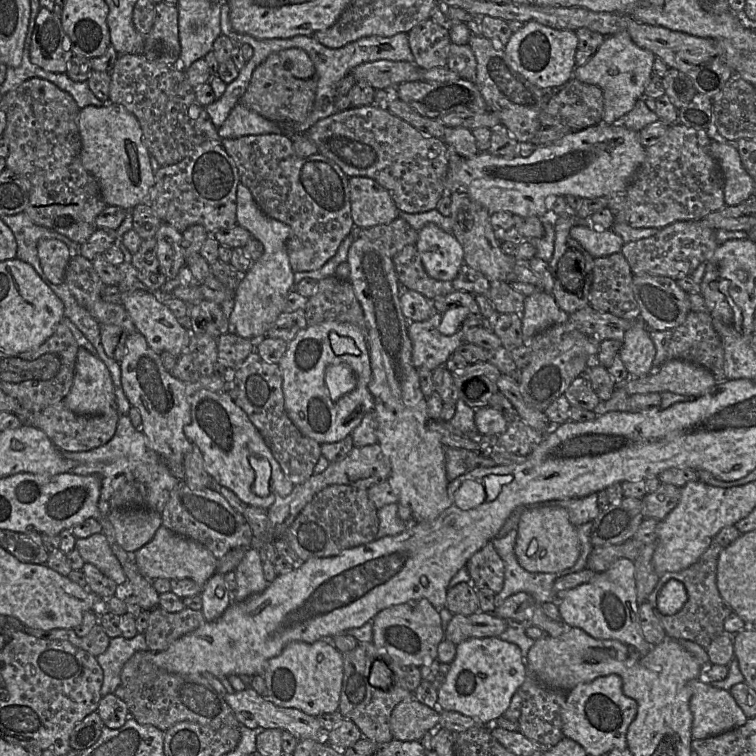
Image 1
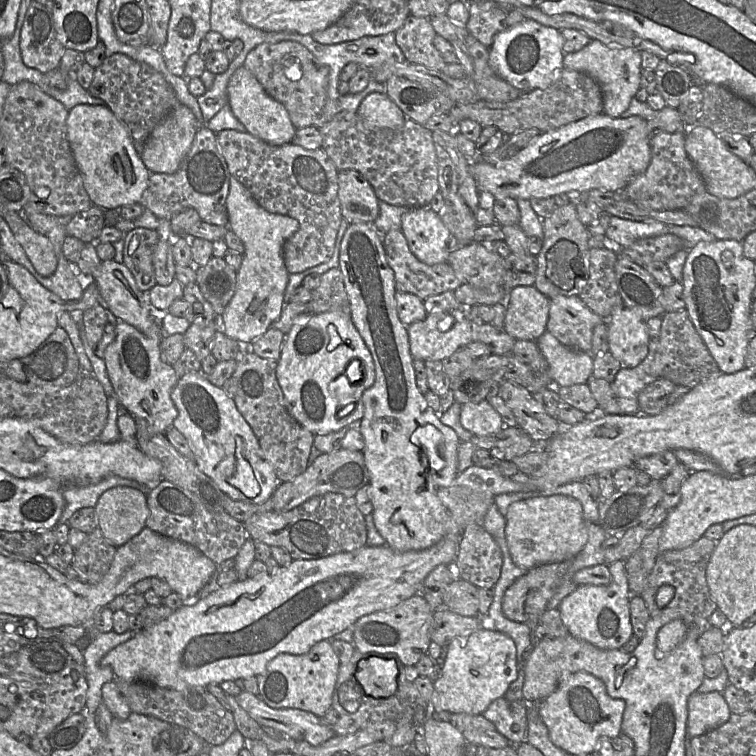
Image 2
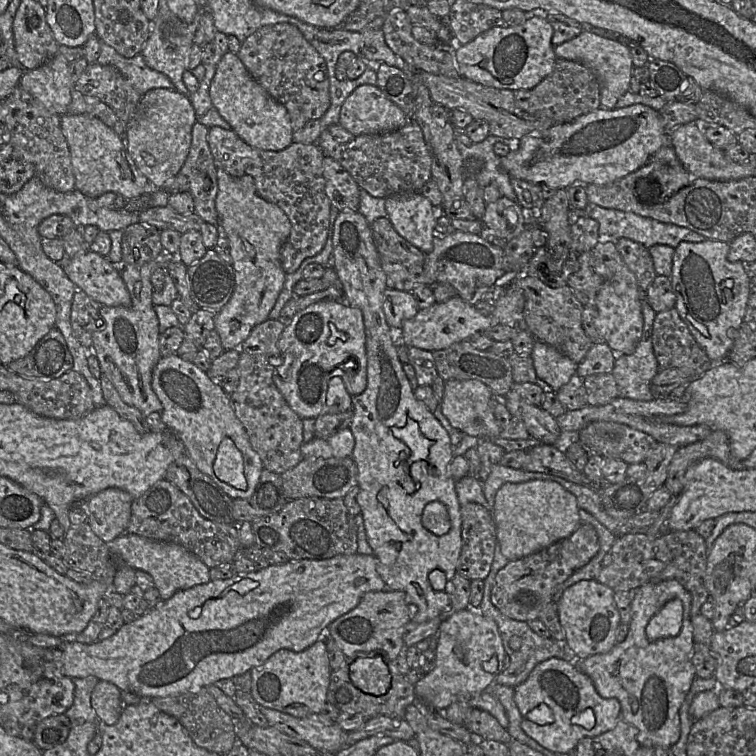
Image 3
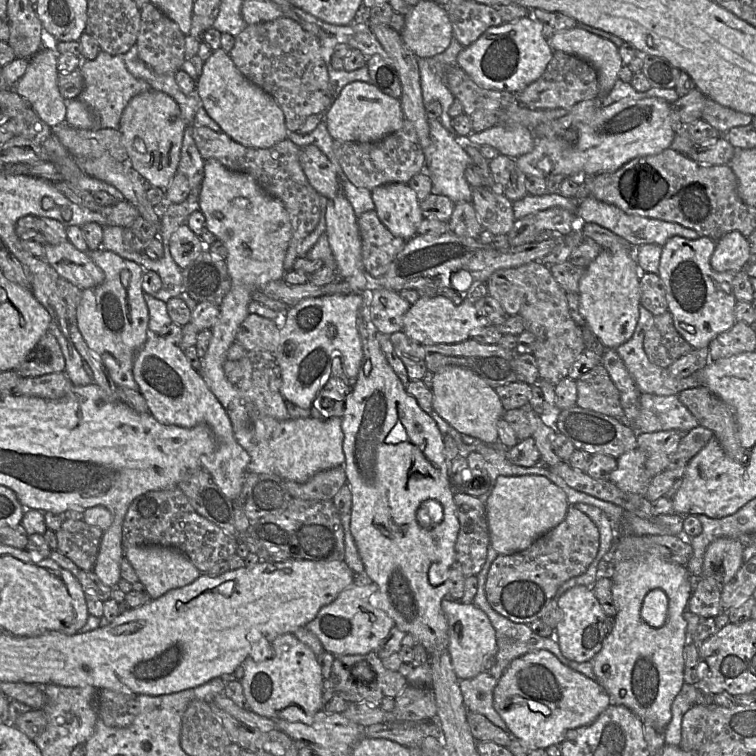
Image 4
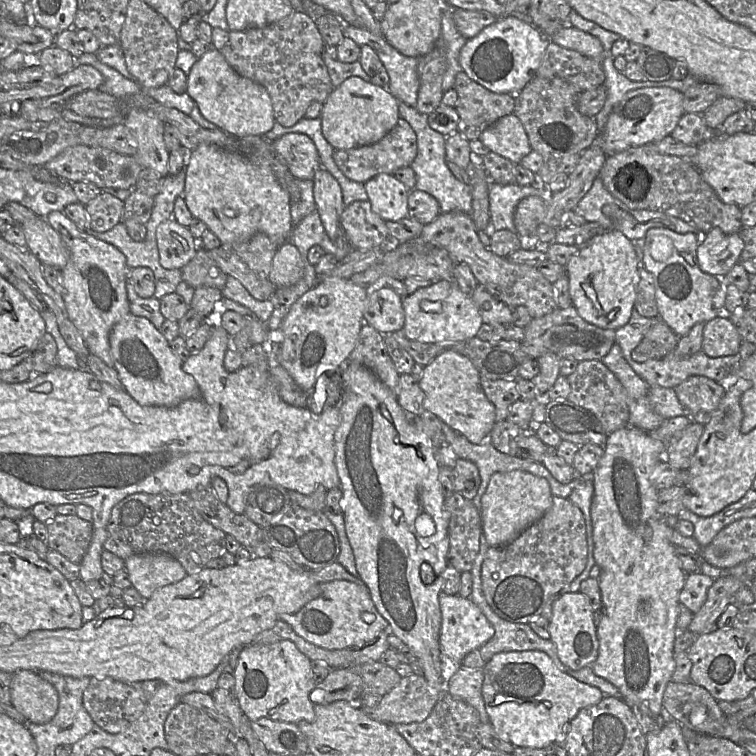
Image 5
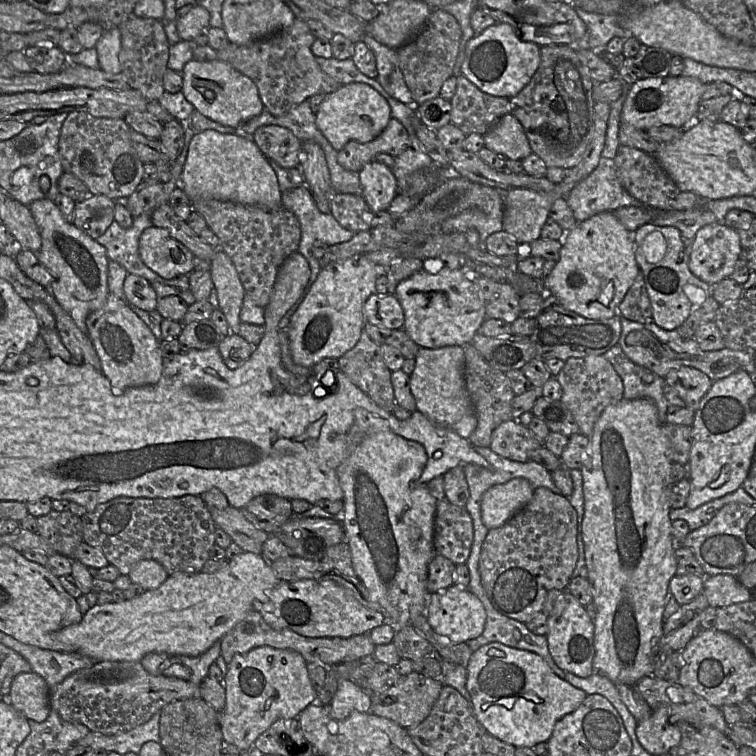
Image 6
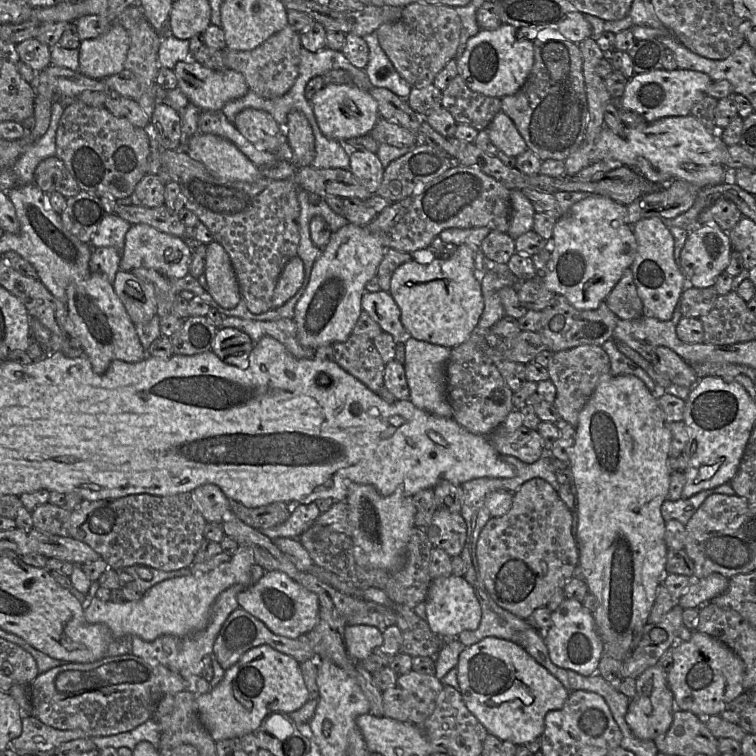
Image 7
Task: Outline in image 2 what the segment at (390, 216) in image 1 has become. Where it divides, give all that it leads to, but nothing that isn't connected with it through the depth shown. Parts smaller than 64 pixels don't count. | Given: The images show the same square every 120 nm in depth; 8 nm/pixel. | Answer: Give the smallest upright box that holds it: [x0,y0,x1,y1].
[338,171,379,225]

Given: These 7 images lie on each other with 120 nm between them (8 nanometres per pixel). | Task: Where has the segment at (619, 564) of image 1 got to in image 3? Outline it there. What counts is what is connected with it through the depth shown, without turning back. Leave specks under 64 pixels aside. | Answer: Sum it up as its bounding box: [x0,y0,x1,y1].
[558,580,620,660]

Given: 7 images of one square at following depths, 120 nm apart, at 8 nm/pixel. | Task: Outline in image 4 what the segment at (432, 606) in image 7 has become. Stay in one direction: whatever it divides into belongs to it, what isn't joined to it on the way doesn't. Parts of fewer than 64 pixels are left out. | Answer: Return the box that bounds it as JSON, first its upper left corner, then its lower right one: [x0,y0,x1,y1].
[441,597,497,679]

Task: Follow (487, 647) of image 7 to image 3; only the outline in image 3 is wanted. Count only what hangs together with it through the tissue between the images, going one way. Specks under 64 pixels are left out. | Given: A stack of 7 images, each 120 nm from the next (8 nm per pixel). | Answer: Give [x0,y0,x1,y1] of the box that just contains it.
[514,657,621,754]

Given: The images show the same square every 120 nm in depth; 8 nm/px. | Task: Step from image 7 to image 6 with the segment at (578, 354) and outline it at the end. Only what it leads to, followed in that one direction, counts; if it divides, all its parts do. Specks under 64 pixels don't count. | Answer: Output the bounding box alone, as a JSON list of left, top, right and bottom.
[555,355,624,437]

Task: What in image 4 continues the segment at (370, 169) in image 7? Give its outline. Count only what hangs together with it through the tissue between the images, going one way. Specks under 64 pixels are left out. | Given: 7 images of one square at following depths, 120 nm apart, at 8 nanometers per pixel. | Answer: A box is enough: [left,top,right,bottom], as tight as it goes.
[371,183,424,240]

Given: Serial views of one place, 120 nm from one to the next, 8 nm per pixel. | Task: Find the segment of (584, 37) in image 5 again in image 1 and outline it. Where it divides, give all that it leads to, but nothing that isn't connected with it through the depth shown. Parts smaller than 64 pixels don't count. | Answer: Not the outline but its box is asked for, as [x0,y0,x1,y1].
[573,31,656,125]

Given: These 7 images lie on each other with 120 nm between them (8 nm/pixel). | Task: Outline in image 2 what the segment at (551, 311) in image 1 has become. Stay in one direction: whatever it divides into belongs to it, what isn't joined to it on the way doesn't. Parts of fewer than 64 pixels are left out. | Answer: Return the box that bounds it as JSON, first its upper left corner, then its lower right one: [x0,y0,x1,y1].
[503,286,549,341]

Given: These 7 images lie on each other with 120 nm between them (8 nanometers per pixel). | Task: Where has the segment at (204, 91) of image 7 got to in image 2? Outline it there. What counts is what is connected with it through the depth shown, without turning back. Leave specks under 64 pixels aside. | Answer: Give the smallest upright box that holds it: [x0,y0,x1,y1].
[228,66,296,146]

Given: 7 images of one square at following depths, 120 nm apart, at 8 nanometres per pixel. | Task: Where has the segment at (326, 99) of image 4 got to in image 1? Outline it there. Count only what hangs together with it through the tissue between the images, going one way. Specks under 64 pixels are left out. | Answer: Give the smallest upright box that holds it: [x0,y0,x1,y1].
[240,48,318,124]

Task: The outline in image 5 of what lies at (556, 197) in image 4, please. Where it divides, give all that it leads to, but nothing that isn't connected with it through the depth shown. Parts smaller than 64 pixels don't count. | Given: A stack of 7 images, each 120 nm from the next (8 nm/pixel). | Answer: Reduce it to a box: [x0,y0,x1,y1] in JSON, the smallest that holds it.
[484,177,555,236]

